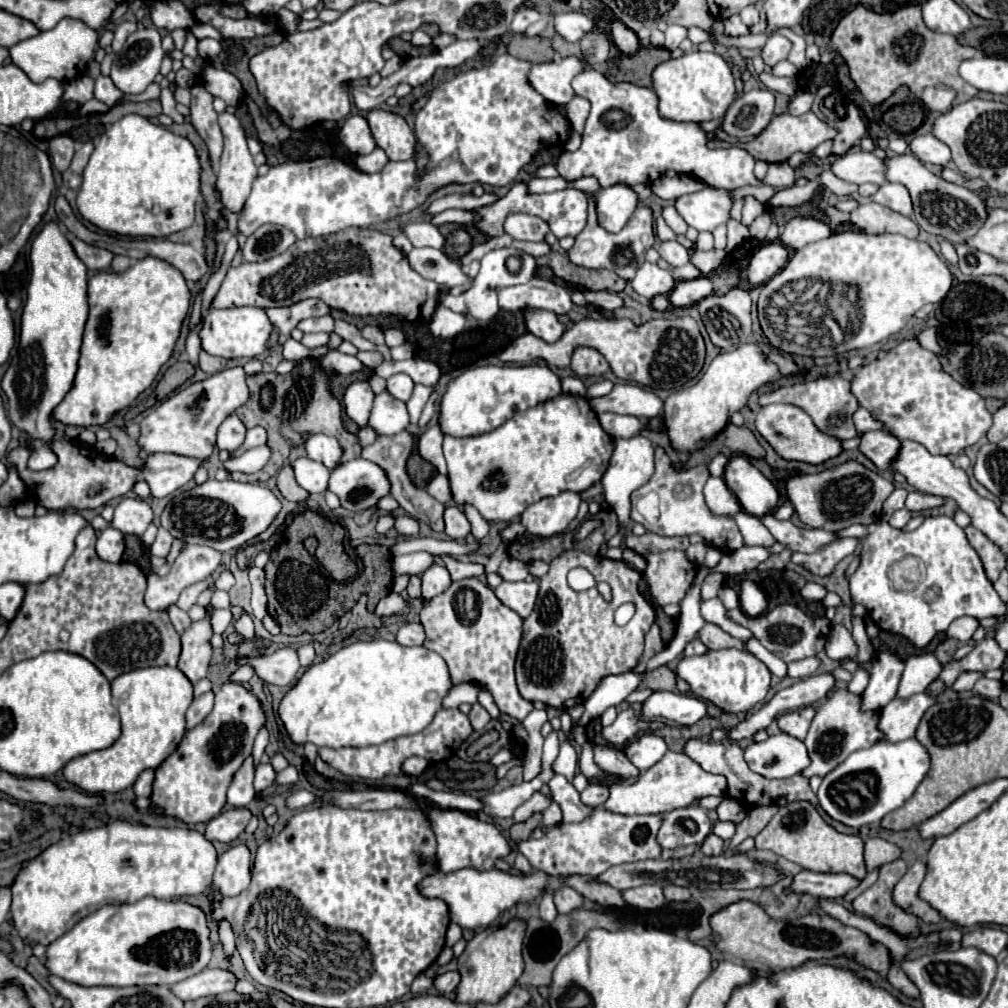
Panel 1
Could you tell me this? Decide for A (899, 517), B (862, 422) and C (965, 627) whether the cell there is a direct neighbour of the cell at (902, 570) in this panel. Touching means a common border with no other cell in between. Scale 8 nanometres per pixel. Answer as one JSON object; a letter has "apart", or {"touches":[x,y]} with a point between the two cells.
{"A":{"touches":[894,526]},"B":"apart","C":{"touches":[962,616]}}

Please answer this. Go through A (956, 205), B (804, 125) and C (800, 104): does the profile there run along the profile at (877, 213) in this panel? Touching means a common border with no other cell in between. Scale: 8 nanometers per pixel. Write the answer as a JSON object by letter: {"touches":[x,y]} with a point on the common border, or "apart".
{"A":{"touches":[916,223]},"B":"apart","C":"apart"}

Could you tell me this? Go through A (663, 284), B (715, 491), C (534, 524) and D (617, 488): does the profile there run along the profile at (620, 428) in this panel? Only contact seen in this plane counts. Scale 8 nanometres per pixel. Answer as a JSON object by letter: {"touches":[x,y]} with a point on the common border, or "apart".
{"A":"apart","B":"apart","C":"apart","D":{"touches":[628,437]}}

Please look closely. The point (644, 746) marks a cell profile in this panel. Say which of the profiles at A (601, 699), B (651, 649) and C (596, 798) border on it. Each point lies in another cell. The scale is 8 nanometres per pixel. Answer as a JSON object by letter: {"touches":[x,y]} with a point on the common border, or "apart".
{"A":"apart","B":"apart","C":"apart"}

